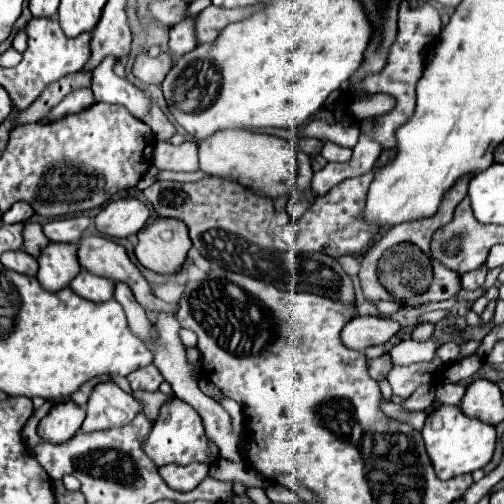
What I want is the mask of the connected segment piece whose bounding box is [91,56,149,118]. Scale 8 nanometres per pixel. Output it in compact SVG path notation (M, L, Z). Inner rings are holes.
M107 56L95 70L93 70L93 82L91 92L95 102L107 102L107 104L121 104L125 106L133 116L143 118L147 114L149 104L145 102L141 90L133 86L131 82L115 76L113 72L113 60L115 56Z

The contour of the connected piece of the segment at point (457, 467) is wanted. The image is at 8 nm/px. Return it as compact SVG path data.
M449 404L437 406L427 416L427 422L421 434L439 480L449 480L467 472L471 474L477 468L483 468L491 460L495 452L495 442L497 442L495 426L489 426L475 418L467 418L459 406L449 406Z

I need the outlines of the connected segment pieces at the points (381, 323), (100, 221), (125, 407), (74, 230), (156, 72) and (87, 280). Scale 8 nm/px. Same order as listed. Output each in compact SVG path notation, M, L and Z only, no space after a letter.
M355 316L351 324L343 328L341 340L347 348L363 352L369 346L383 346L399 332L399 328L401 326L391 318Z
M119 198L107 204L97 216L95 226L101 234L113 238L125 238L137 234L149 218L147 206L137 198Z
M101 382L89 396L87 418L81 432L121 428L141 412L143 404L133 394L123 392L115 382Z
M87 216L57 218L57 220L47 222L43 226L43 232L51 242L77 242L87 226L89 226Z
M139 54L133 66L133 74L145 84L161 84L173 62L169 54L161 54L157 58L149 58L147 54Z
M81 268L79 276L75 276L75 280L71 282L71 288L75 294L83 296L85 300L91 302L105 302L113 298L113 290L115 290L115 282L95 276L91 272L87 272L85 268Z

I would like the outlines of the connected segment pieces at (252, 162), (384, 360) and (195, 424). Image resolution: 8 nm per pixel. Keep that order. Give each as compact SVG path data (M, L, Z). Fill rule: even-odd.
M221 130L199 142L199 168L211 176L229 176L253 192L277 198L295 188L297 160L291 152L291 142L267 134L253 134L247 130Z
M385 352L381 358L367 360L367 364L369 364L369 374L371 374L371 378L375 378L377 382L385 380L385 378L387 378L387 374L389 374L389 371L393 367L393 363L388 352Z
M177 398L167 402L161 408L161 414L159 414L149 438L147 438L145 454L157 466L165 466L165 464L185 466L185 464L191 464L191 462L205 462L207 460L207 436L205 436L199 414L189 404L183 404Z

